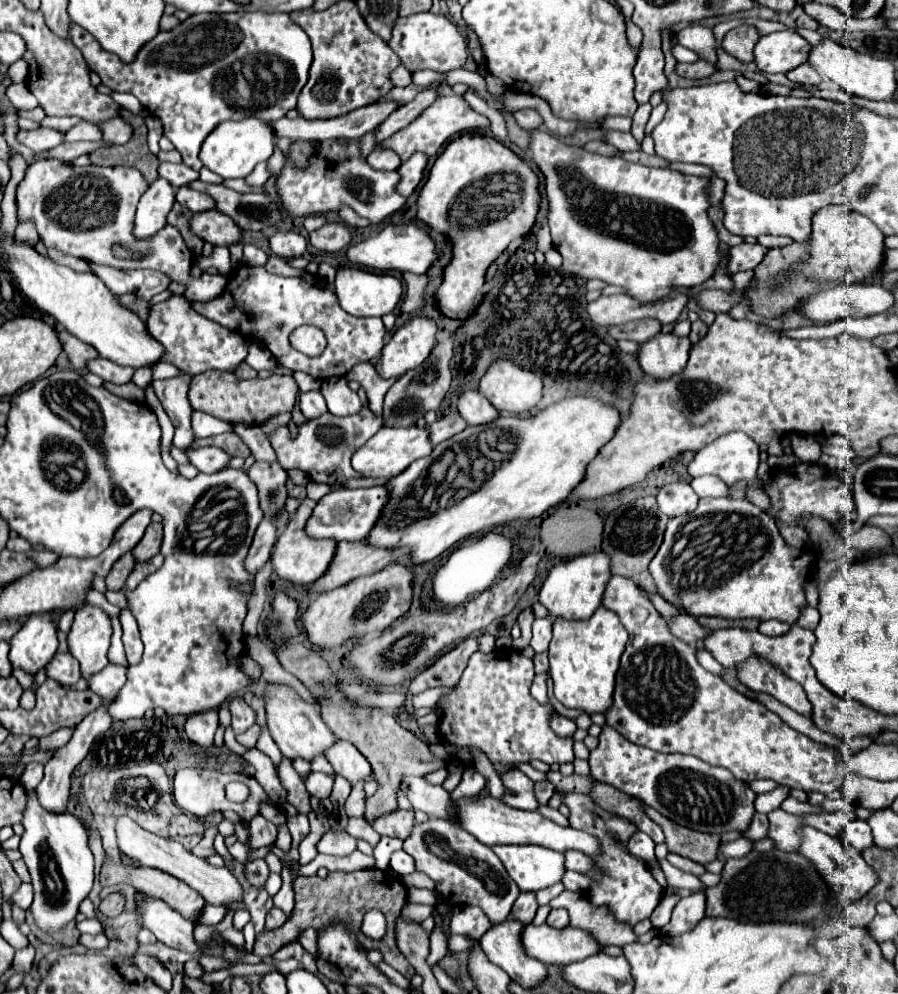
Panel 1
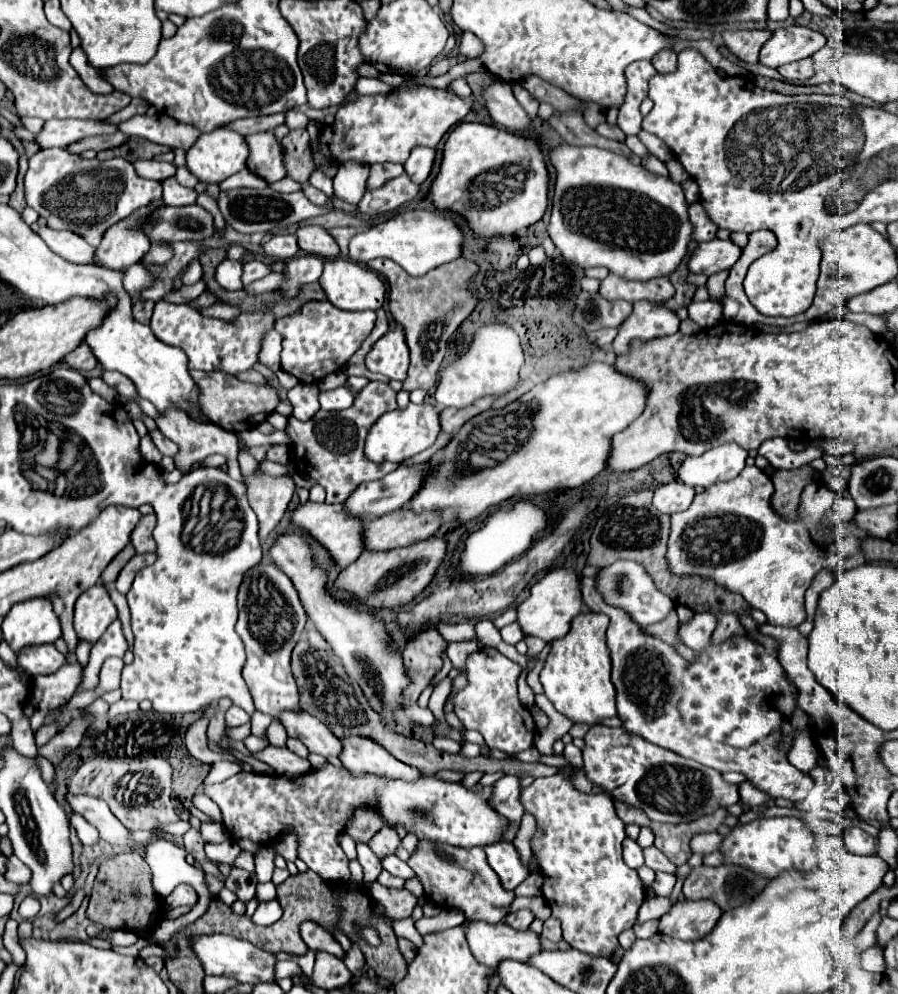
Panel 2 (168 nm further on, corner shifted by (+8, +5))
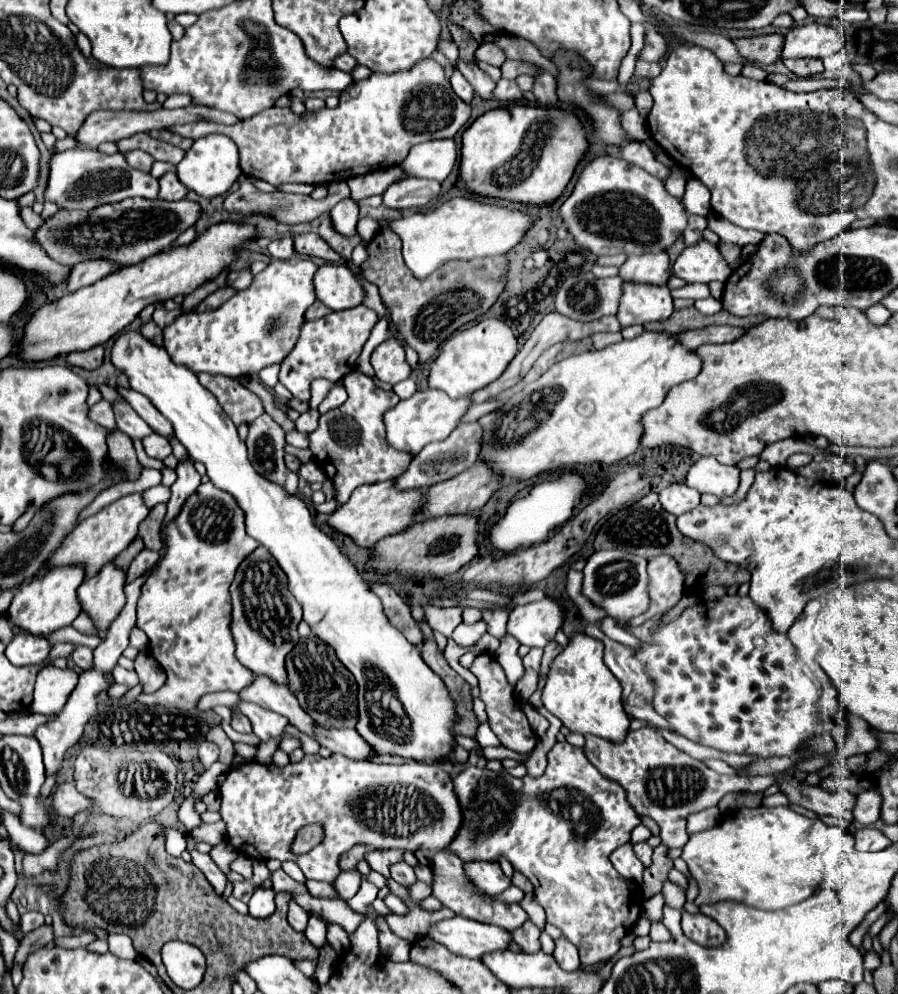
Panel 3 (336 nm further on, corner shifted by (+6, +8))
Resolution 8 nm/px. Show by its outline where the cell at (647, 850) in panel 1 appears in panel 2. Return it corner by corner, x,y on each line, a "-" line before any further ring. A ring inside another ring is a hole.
630,837
624,839
622,847
624,847
624,859
626,859
626,865
632,867
632,869
638,869
638,867
644,863
644,859
642,859
642,851
644,851
644,849
642,849
634,839
630,839

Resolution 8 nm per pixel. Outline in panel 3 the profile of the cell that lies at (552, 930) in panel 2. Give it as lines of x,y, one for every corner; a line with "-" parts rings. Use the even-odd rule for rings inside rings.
564,936
556,942
556,950
554,950
554,960
560,964
560,968
564,968
566,972
574,972
580,968
580,960
578,960
578,950
574,948
574,944
570,944

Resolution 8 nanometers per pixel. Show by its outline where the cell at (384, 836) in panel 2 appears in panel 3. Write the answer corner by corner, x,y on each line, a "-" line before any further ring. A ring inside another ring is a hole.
384,850
384,852
366,852
366,862
370,864
372,870
376,870
378,874
382,874
384,878
390,878
390,866
400,862
404,856
402,850

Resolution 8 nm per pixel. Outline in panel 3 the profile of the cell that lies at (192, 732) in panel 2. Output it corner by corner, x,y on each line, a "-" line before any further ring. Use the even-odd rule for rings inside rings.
202,742
200,748
198,748
198,758
200,758
200,762
204,764
204,768
208,770
208,768
218,760
218,748
216,748
216,744

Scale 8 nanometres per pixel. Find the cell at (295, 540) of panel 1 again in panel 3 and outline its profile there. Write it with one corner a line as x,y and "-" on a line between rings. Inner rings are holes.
394,480
376,482
360,486
352,492
350,500
342,504
334,514
330,514
330,526
338,532
350,536
360,546
374,546
384,536
402,532
404,528
412,526
412,516
416,516
416,504
420,504
420,496
426,496
428,488
418,490
398,490

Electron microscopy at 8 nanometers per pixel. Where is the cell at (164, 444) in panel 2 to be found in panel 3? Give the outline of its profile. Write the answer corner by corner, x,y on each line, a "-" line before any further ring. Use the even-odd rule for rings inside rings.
120,396
118,402
112,404
114,408
114,414
116,414
116,424
118,428
128,434
130,438
146,438
148,434
152,434
152,428
132,410
132,406

